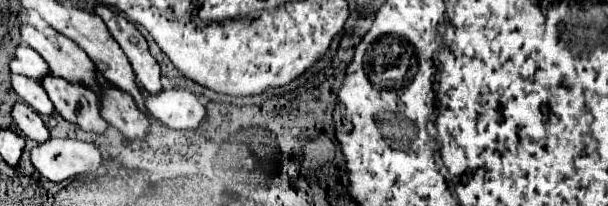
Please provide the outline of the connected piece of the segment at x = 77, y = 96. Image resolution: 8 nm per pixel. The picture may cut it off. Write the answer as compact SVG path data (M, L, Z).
M52 73L44 75L42 87L64 119L80 125L88 133L104 133L108 123L100 117L100 101L94 91L68 83Z

